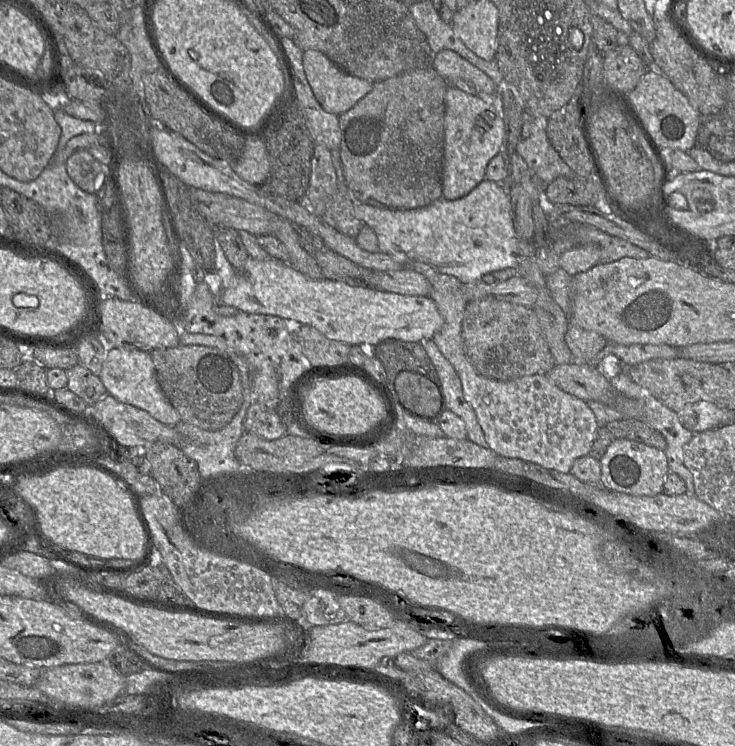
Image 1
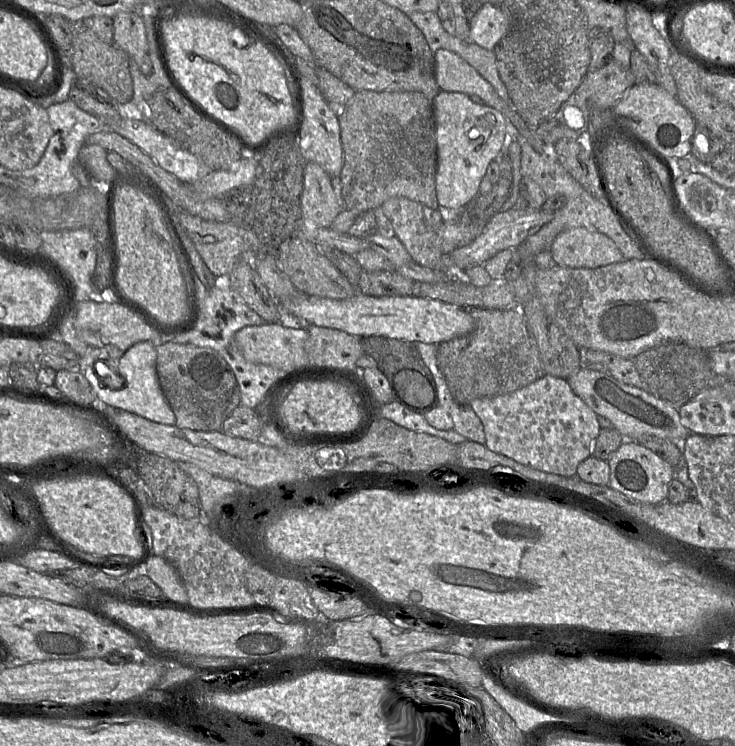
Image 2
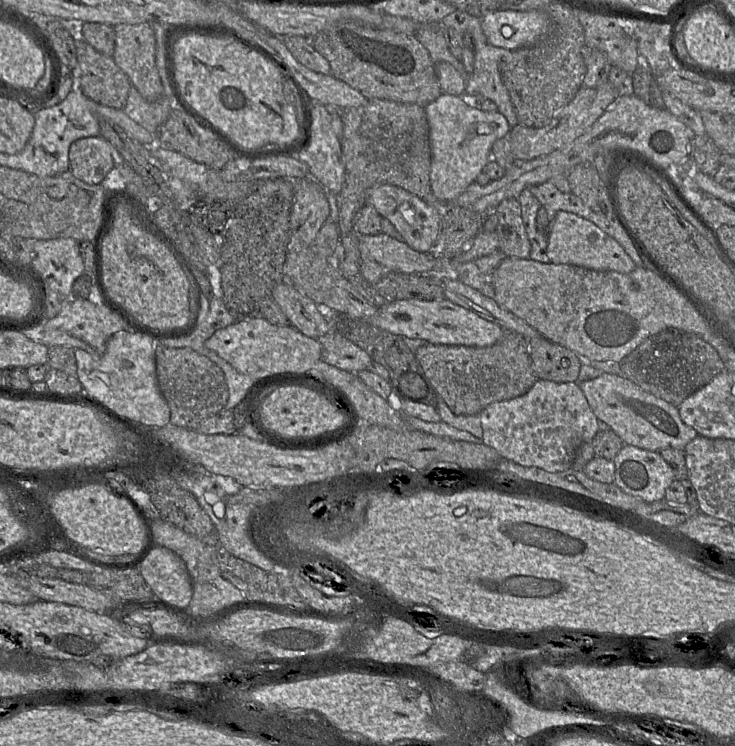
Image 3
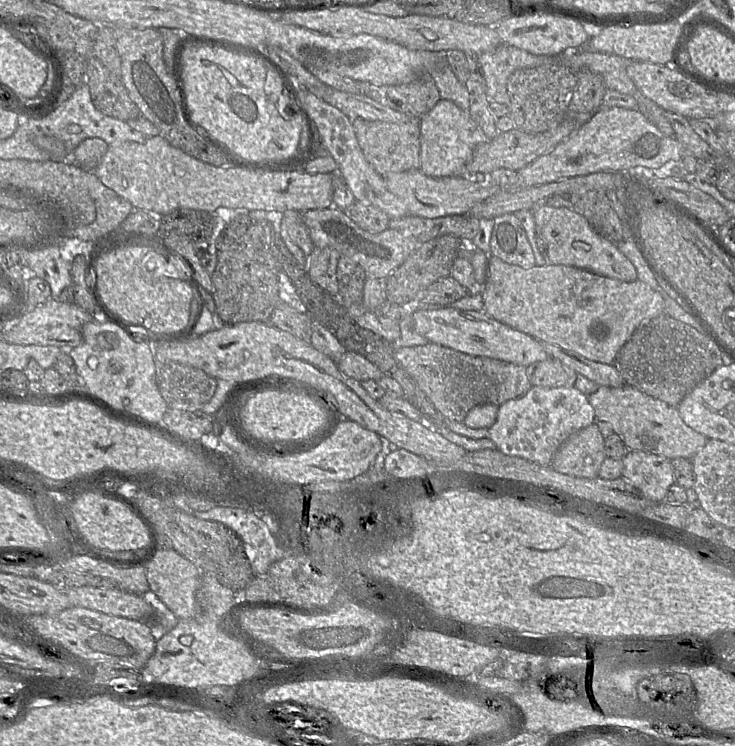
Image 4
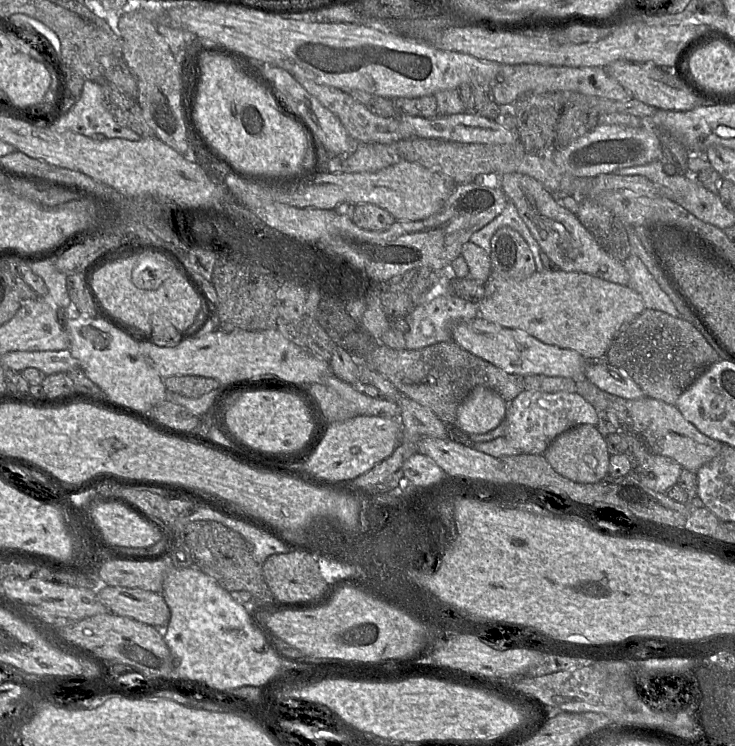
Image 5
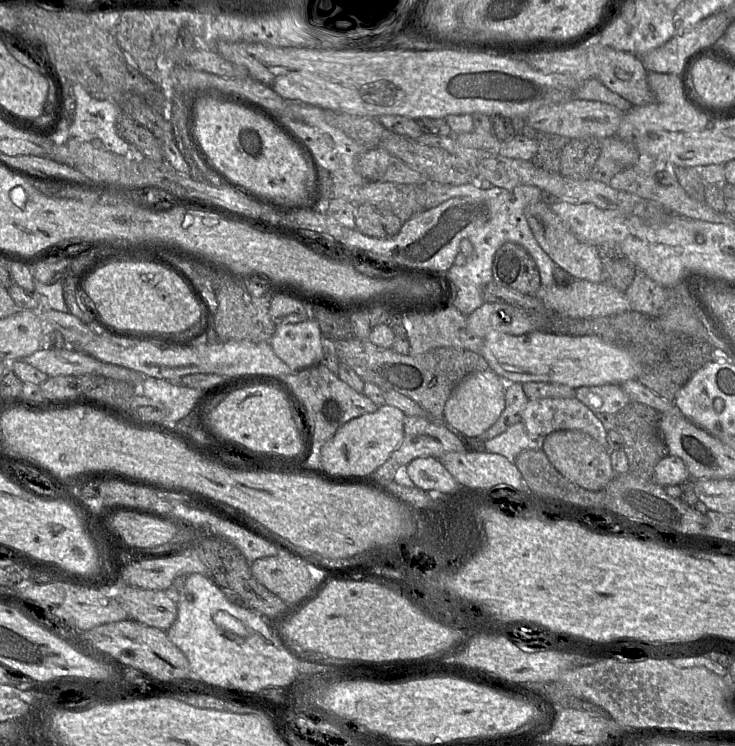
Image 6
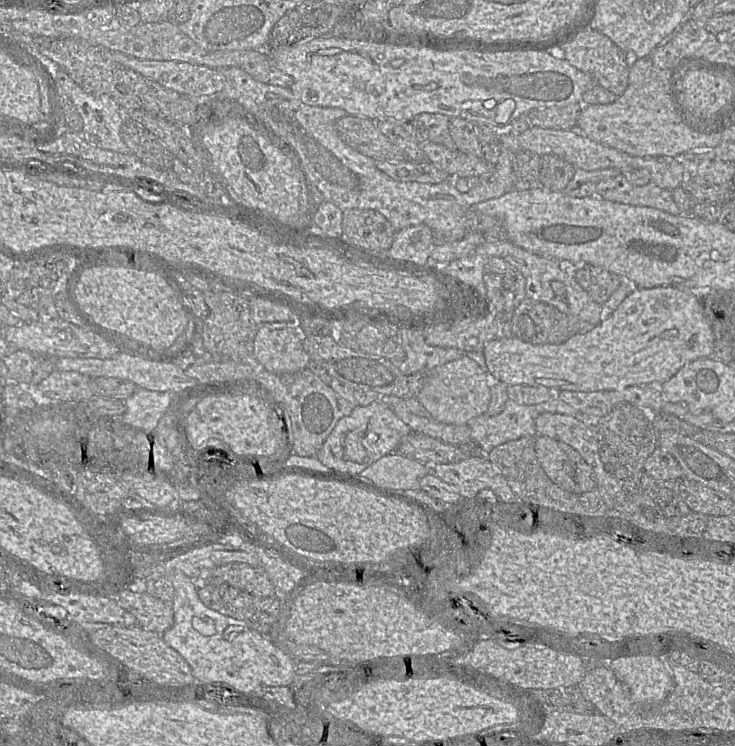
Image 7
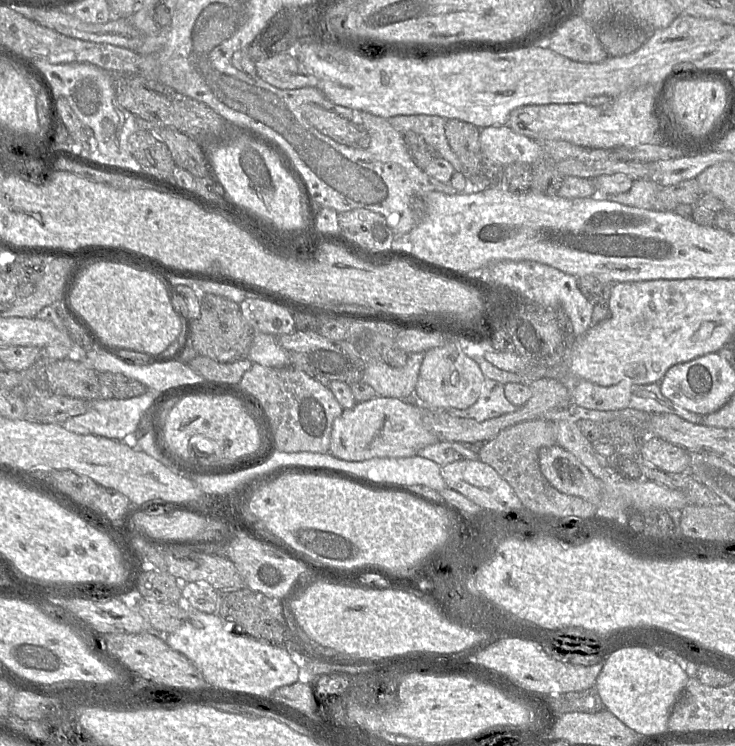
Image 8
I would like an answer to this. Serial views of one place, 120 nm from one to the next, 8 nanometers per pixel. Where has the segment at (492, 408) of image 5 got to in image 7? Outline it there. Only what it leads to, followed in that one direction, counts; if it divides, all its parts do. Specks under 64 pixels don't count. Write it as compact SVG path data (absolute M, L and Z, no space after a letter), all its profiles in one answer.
M464 355L429 372L417 398L437 421L464 425L487 411L490 395L486 373L476 361Z

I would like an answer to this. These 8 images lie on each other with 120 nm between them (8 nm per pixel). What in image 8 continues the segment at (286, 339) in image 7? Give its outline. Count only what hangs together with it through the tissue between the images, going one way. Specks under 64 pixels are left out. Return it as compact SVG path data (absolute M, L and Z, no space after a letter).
M256 331L248 359L252 363L271 368L290 366L288 353L280 346L277 337Z

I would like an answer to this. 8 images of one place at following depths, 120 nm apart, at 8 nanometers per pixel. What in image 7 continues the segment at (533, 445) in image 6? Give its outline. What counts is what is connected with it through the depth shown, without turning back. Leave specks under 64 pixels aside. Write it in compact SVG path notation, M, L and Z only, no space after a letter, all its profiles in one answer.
M554 396L550 400L536 405L522 405L508 399L504 410L495 416L486 414L471 419L467 425L470 428L470 441L467 443L458 444L458 448L462 450L466 456L487 456L492 449L505 442L519 439L523 436L543 436L535 432L535 419L542 413L556 413L568 415L582 421L587 426L598 425L601 417L590 416L586 413L577 410L573 406Z

